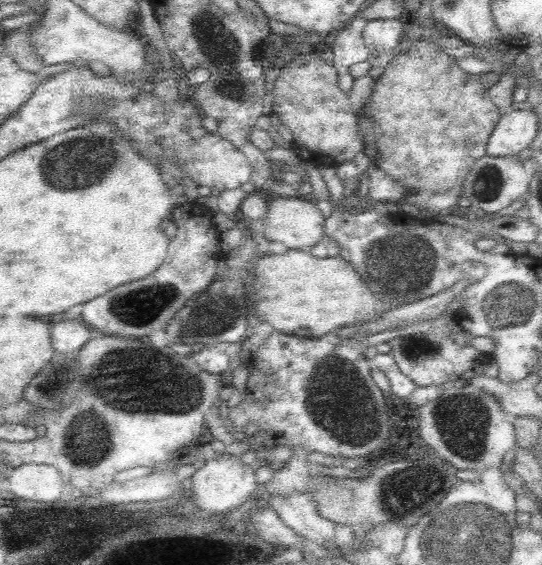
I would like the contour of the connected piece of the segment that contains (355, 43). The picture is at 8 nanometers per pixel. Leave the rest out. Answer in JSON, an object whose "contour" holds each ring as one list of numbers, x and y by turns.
{"contour":[[363,16,352,18,342,29,330,38,330,48,333,53,332,64,334,66,350,66,359,64,370,58,370,52,365,44,362,32,367,24]]}

